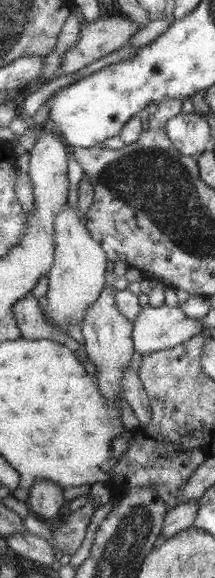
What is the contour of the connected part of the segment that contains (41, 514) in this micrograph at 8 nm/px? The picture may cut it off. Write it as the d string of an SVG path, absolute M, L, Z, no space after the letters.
M37 479L33 483L27 498L31 503L31 512L49 524L59 517L61 507L65 505L63 489L57 483L45 479Z

